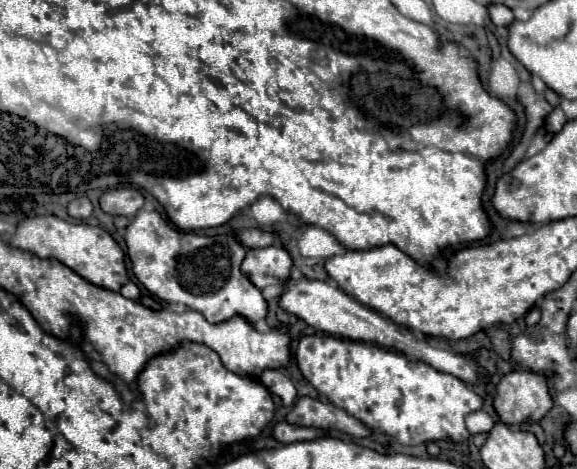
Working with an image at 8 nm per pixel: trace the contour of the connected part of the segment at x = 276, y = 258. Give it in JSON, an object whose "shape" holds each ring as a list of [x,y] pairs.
{"shape":[[[271,244],[265,248],[253,248],[247,250],[241,272],[257,286],[265,288],[271,284],[281,286],[289,278],[293,262],[289,252],[281,244]]]}

